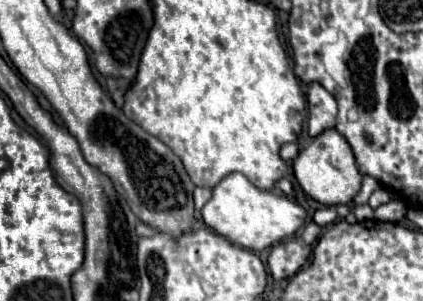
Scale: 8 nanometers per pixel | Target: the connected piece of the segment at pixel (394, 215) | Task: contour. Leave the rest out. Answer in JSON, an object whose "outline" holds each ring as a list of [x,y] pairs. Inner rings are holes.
{"outline":[[[391,200],[375,210],[375,218],[383,220],[383,222],[399,222],[405,218],[405,212],[407,212],[407,206],[403,202]]]}

